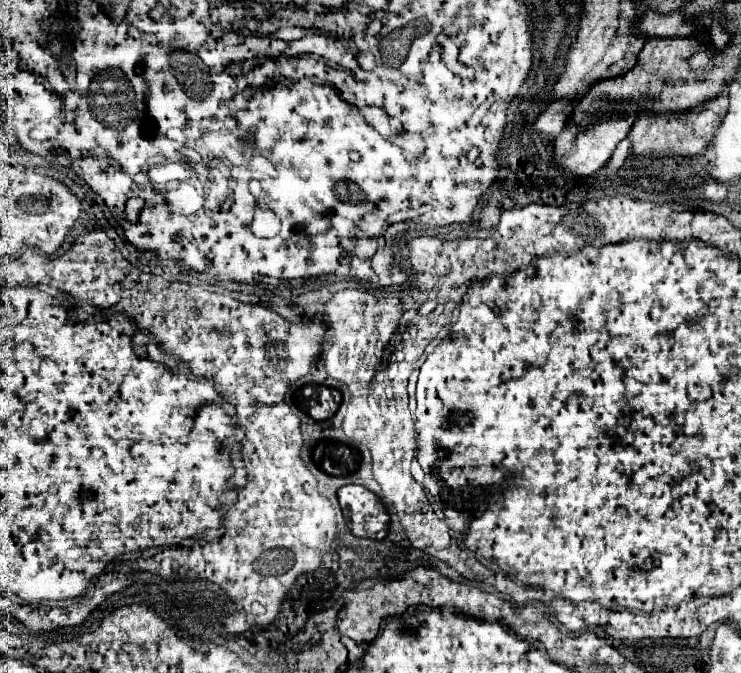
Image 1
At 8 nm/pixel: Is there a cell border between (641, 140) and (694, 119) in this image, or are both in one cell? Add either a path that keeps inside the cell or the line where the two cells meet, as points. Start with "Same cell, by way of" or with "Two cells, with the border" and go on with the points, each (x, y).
Same cell, by way of (671, 129)

